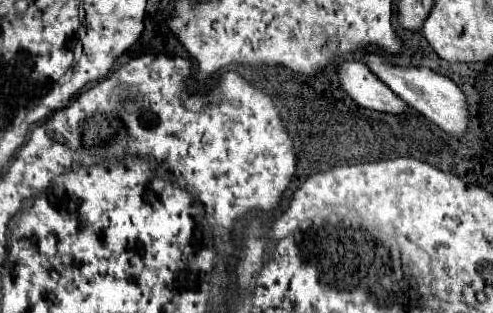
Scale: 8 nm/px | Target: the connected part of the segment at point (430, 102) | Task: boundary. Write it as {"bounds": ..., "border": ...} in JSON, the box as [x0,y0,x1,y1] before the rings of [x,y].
{"bounds":[364,54,470,136],"border":[[[364,54],[364,60],[366,60],[368,68],[380,80],[384,80],[384,84],[388,84],[388,88],[394,94],[404,98],[404,102],[408,106],[412,106],[418,112],[422,112],[438,128],[442,128],[448,134],[458,134],[458,136],[464,136],[468,132],[468,124],[470,124],[468,102],[464,98],[464,92],[450,78],[446,78],[442,74],[436,74],[430,68],[402,68],[402,66],[394,66],[382,54]]]}

